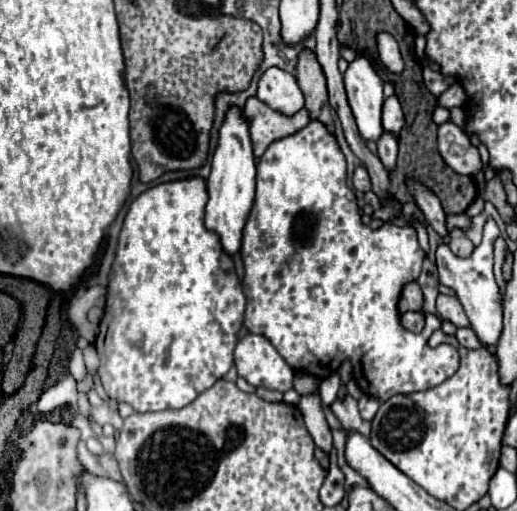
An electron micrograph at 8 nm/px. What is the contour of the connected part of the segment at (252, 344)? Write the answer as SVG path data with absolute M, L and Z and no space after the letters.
M244 335L234 351L234 363L238 375L254 387L266 387L276 391L292 389L294 371L286 365L274 345L262 335Z

